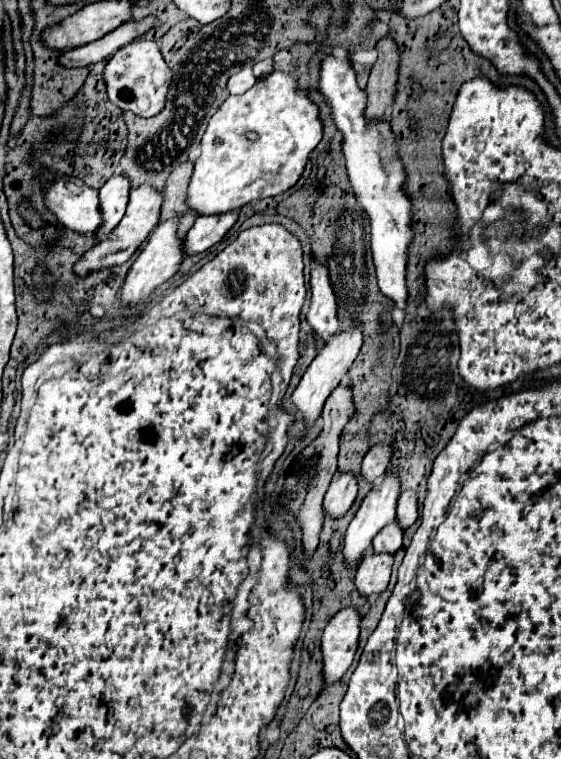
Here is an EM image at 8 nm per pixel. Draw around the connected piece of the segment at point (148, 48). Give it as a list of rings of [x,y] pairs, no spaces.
[[[137,40],[123,46],[113,54],[113,58],[105,68],[105,84],[107,84],[109,100],[115,106],[119,106],[123,112],[129,110],[141,118],[157,116],[163,110],[171,80],[173,80],[173,74],[165,64],[157,44],[149,40]]]

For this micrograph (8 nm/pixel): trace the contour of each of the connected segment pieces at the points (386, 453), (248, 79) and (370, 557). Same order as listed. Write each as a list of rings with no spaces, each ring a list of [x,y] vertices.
[[[375,444],[369,450],[369,454],[363,458],[363,466],[361,466],[363,478],[367,478],[367,480],[381,478],[387,472],[389,464],[391,464],[391,456],[393,456],[393,446]]]
[[[245,66],[241,72],[237,72],[235,76],[229,78],[227,88],[229,88],[231,94],[243,94],[243,92],[247,92],[247,90],[255,84],[255,80],[257,80],[257,78],[253,76],[251,66]]]
[[[365,554],[357,566],[355,586],[363,596],[379,594],[387,588],[391,578],[393,554]]]

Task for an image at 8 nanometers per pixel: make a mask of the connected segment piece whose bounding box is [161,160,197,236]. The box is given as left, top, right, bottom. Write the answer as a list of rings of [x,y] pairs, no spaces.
[[[187,160],[173,170],[163,192],[165,202],[163,202],[161,222],[169,218],[179,218],[179,236],[185,236],[197,218],[197,214],[191,214],[191,208],[187,206],[187,200],[185,200],[191,174],[193,174],[193,162]]]

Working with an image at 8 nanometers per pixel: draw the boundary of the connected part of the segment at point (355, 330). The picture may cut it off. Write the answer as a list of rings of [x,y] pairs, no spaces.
[[[357,322],[353,328],[347,328],[347,330],[337,330],[333,334],[333,338],[329,338],[323,346],[323,350],[315,356],[315,360],[309,364],[309,368],[305,370],[301,382],[297,384],[295,392],[293,392],[293,404],[297,410],[301,410],[307,426],[313,426],[317,422],[317,418],[321,416],[321,410],[323,410],[323,404],[325,400],[329,398],[329,394],[335,390],[335,386],[339,386],[341,378],[349,372],[353,360],[357,358],[359,354],[359,348],[361,348],[361,342],[363,342],[363,326]]]

